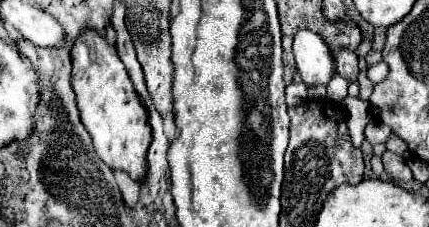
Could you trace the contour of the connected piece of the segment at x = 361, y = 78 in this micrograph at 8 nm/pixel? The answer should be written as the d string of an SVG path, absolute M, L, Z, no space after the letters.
M365 59L359 61L359 75L357 81L359 81L359 89L361 89L359 99L369 101L369 98L373 93L373 83L367 79L367 63L365 63Z

